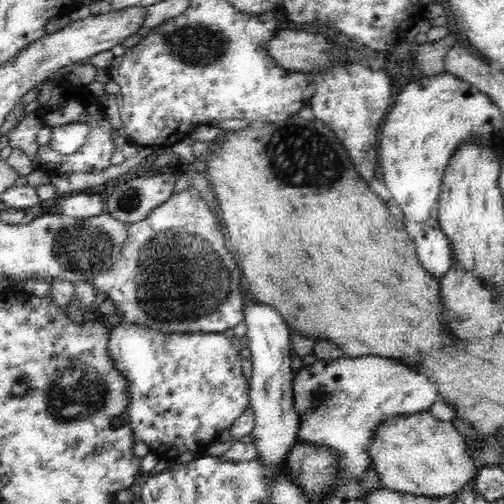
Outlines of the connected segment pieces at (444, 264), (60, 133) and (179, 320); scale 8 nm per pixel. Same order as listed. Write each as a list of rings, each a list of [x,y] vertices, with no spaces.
[[[424,226],[413,240],[423,269],[439,279],[453,268],[453,247],[441,228]]]
[[[68,123],[53,127],[49,140],[52,150],[61,155],[69,155],[80,151],[89,138],[90,127],[82,123]]]
[[[190,186],[154,208],[144,220],[126,224],[126,240],[118,260],[108,272],[99,272],[92,283],[101,297],[110,298],[116,304],[117,311],[124,315],[123,322],[164,334],[224,333],[245,321],[240,269],[210,207],[198,190]]]

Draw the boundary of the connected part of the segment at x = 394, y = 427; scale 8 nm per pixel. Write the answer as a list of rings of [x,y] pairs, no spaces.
[[[430,411],[419,412],[417,415],[397,416],[386,419],[368,446],[369,457],[381,483],[388,490],[419,497],[442,498],[454,495],[464,488],[465,484],[475,480],[478,464],[468,452],[467,442],[454,427],[452,421],[440,421]]]

